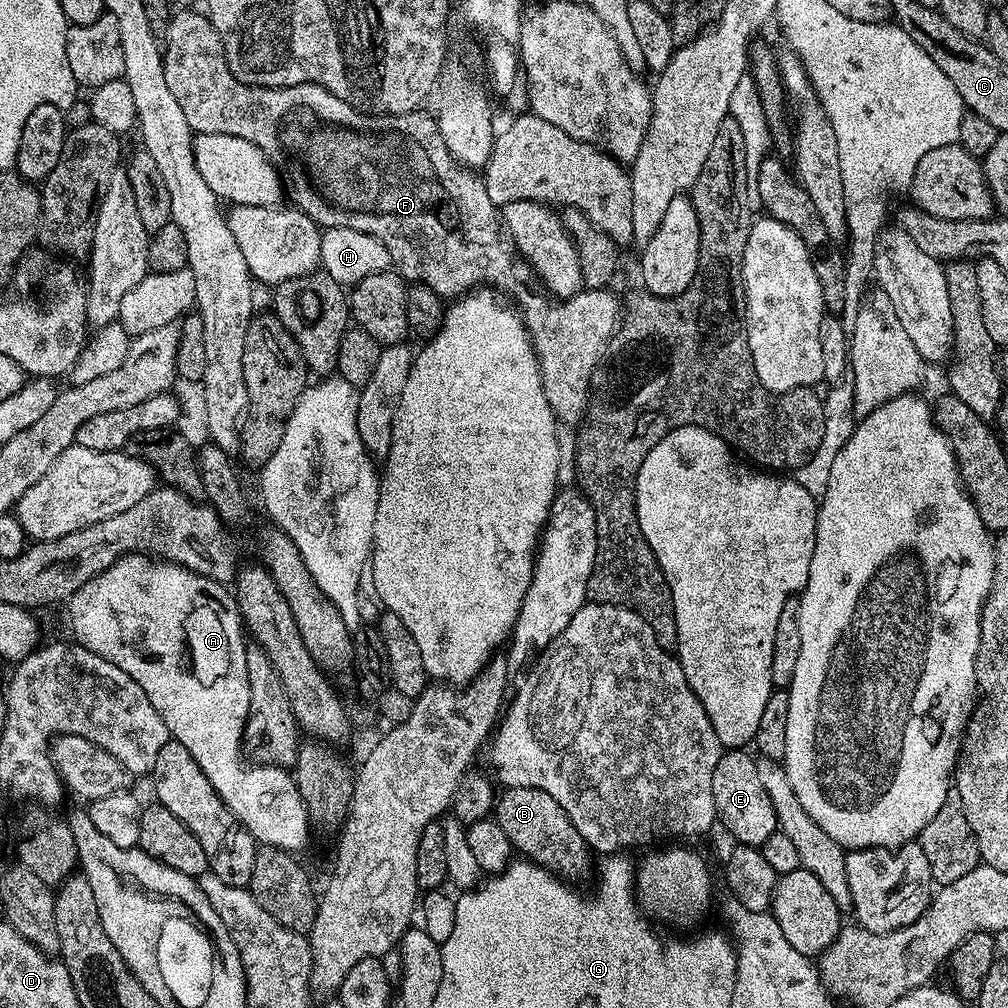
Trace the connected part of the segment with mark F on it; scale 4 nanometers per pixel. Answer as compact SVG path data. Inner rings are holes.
M203 11L200 12L178 12L171 13L171 20L168 30L162 39L162 55L164 58L164 73L166 74L166 86L170 86L170 91L174 93L174 99L178 101L178 106L182 106L182 114L186 114L186 122L191 126L193 133L199 134L230 134L234 138L244 138L246 142L256 144L262 149L264 155L277 166L282 166L282 180L286 185L286 192L292 195L291 203L306 213L321 229L326 228L349 228L370 234L386 246L386 250L392 259L391 267L405 281L419 282L430 286L430 290L437 292L441 298L459 298L468 295L469 292L487 286L505 297L513 296L515 307L522 313L524 327L528 330L528 336L532 340L532 349L536 355L536 361L540 367L540 378L542 380L542 390L546 394L546 402L550 402L552 413L556 415L557 421L564 426L576 426L584 419L584 409L588 406L588 387L592 372L596 364L600 361L600 355L604 353L604 347L616 335L617 327L622 315L622 304L612 290L581 290L568 300L554 302L553 297L544 291L536 272L532 267L525 264L518 255L515 247L510 243L503 227L498 205L490 202L490 194L486 194L486 186L483 179L473 169L460 164L448 150L446 142L442 142L442 134L436 125L435 115L424 113L424 110L398 114L397 116L370 116L366 112L359 112L354 106L342 102L330 90L326 90L320 84L299 84L289 88L259 88L253 84L243 84L230 74L230 66L226 62L224 47L220 41L220 36L216 33L216 27L212 25L211 19Z

